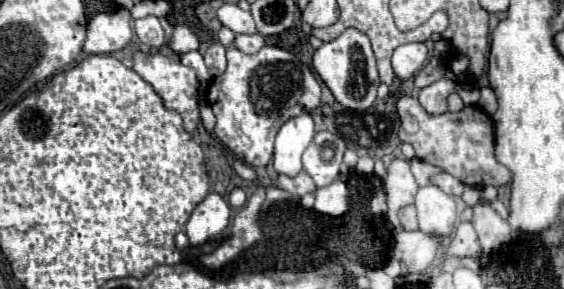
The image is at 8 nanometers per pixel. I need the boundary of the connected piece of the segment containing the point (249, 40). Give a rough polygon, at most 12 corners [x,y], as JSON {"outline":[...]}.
{"outline":[[236,35],[234,47],[256,53],[264,45],[262,35]]}

